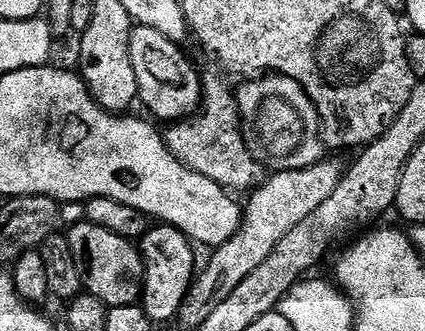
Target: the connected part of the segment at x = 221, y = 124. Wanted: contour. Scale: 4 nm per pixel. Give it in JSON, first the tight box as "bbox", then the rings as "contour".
{"bbox":[163,92,267,193],"contour":[[[213,92],[210,96],[208,93],[203,104],[205,114],[201,112],[170,123],[166,127],[169,129],[164,129],[163,132],[165,144],[176,160],[203,174],[203,178],[211,178],[211,182],[230,193],[248,193],[265,183],[267,170],[253,157],[251,150],[245,147],[245,137],[241,135],[241,115],[236,103],[220,104],[220,100],[219,93]]]}

